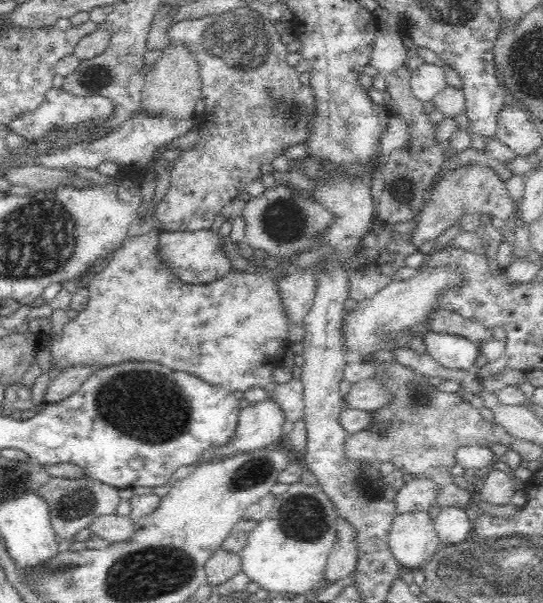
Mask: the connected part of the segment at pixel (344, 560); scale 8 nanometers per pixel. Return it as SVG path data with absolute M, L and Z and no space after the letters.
M337 515L338 536L329 556L327 569L325 570L325 581L336 582L345 579L349 574L355 572L357 564L357 543L355 530Z

